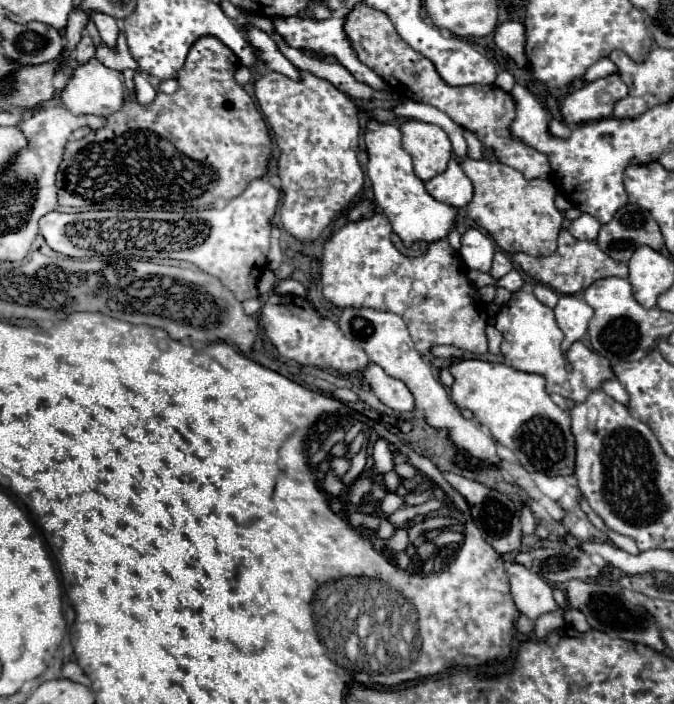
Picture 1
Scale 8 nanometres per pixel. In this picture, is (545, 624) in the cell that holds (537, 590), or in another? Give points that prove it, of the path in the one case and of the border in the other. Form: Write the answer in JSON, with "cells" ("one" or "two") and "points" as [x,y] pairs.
{"cells":"two","points":[[534,620],[537,620],[545,613],[552,613],[559,609],[557,600],[553,595],[554,587]]}

